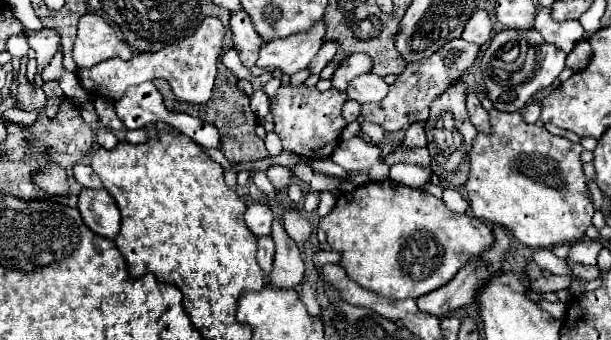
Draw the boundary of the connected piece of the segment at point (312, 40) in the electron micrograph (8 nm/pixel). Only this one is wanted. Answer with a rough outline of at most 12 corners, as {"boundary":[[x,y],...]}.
{"boundary":[[324,22],[310,32],[270,40],[256,66],[292,76],[322,46]]}

